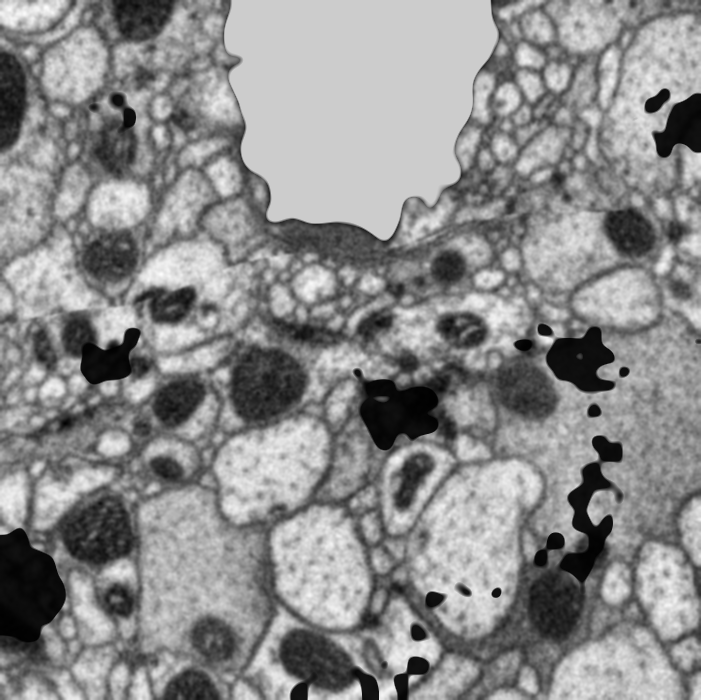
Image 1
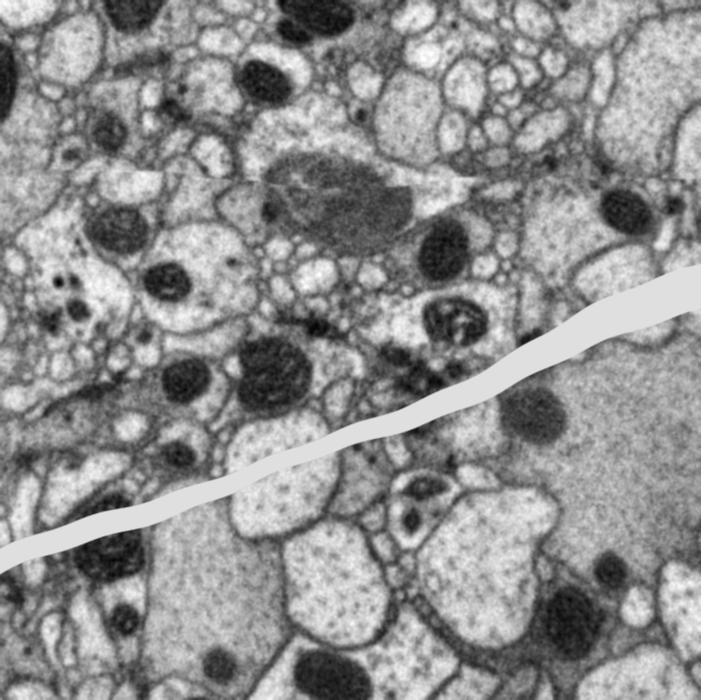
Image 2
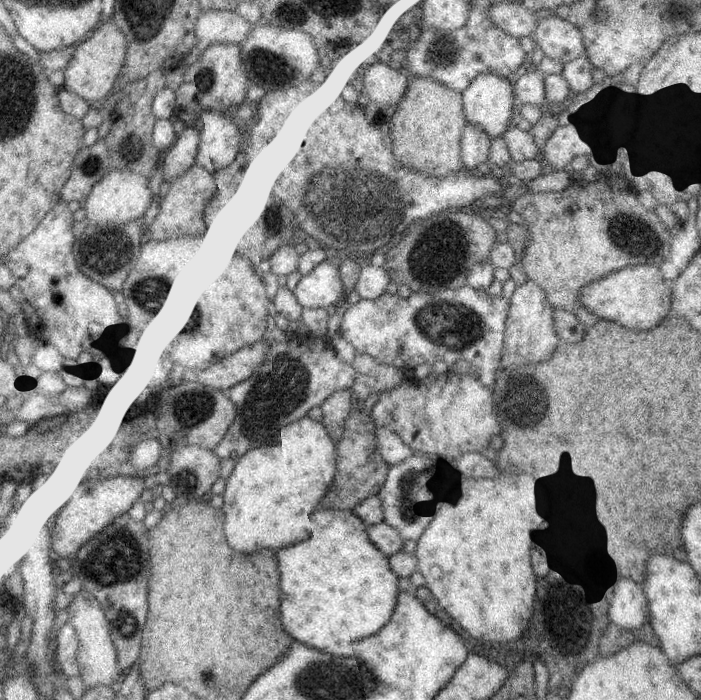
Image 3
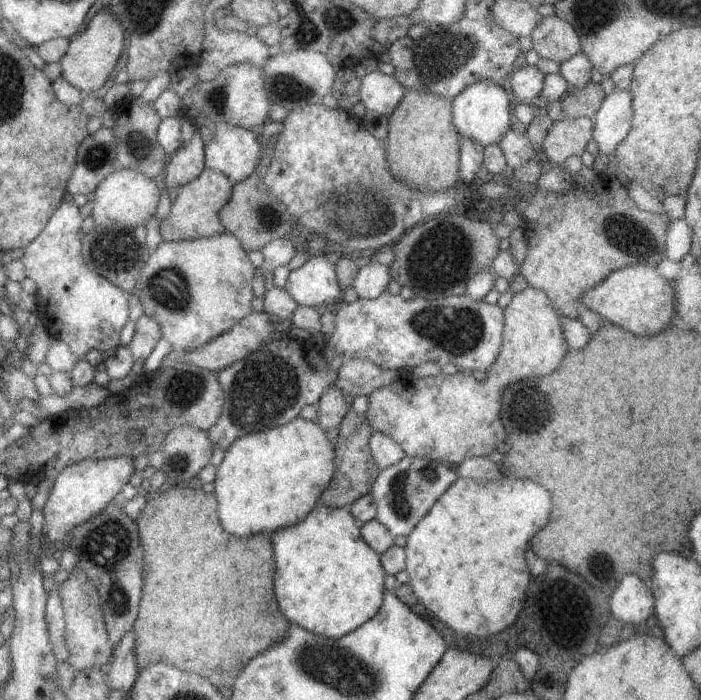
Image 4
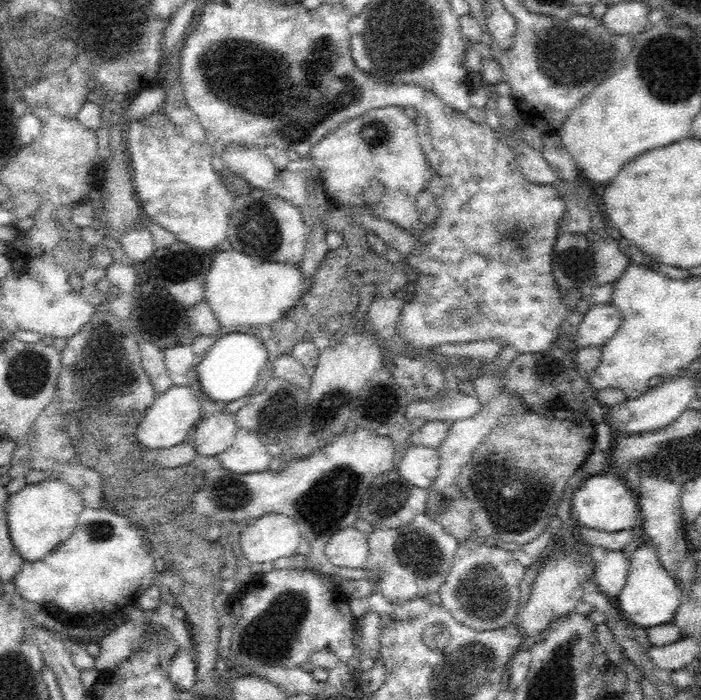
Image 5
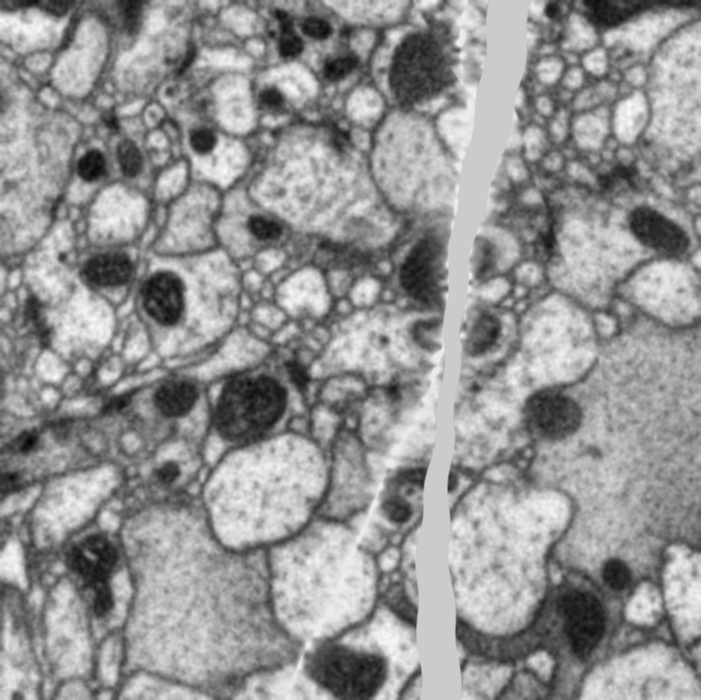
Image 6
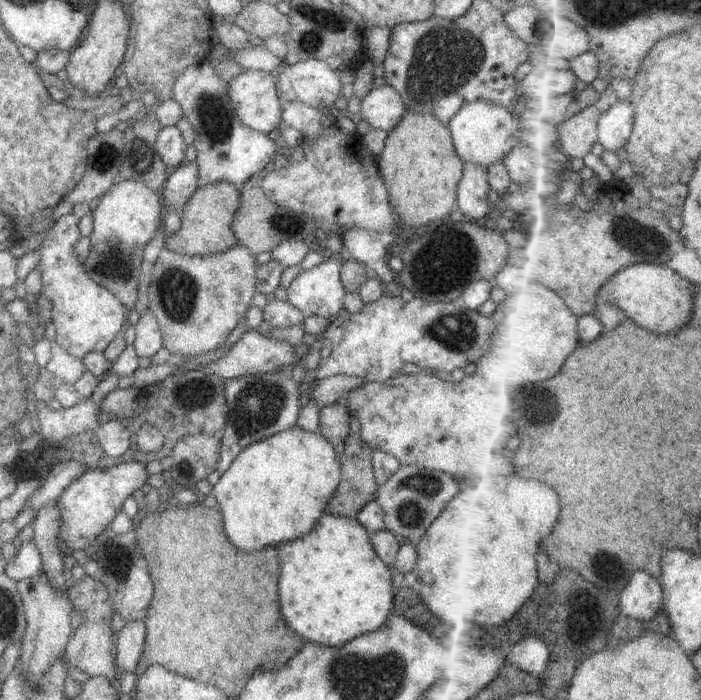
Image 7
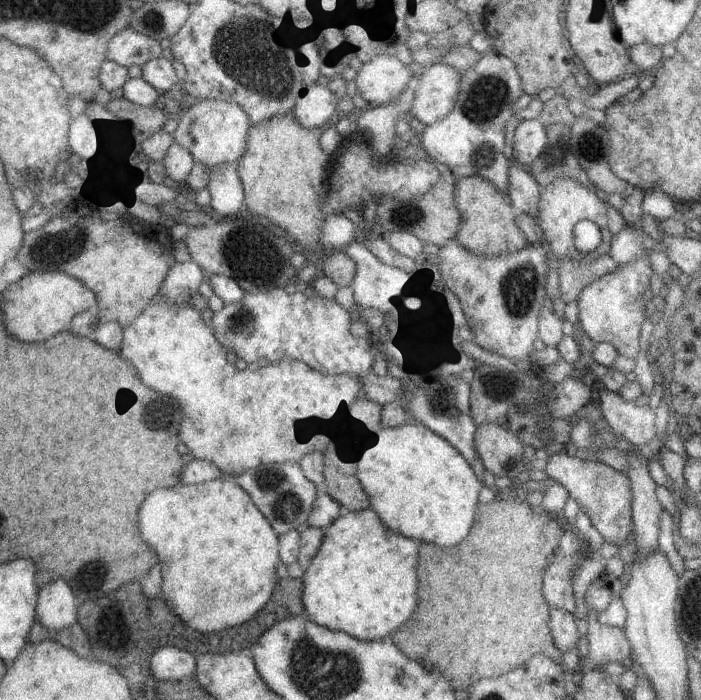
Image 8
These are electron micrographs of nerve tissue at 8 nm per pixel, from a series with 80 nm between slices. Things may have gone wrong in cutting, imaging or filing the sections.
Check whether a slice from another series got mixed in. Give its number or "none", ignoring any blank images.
5

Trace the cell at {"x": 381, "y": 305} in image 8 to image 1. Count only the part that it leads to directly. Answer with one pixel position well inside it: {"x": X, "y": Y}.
{"x": 314, "y": 283}

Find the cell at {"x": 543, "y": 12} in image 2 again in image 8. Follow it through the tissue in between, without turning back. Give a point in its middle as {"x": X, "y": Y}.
{"x": 131, "y": 48}

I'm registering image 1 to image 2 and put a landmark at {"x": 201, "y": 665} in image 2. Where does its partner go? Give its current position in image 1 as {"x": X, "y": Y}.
{"x": 197, "y": 638}

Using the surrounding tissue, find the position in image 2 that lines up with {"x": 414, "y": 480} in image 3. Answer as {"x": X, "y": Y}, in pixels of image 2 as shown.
{"x": 420, "y": 490}

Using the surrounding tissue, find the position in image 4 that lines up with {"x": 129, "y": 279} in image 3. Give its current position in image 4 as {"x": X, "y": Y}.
{"x": 138, "y": 275}

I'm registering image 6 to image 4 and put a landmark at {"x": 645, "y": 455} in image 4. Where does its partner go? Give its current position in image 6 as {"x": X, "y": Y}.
{"x": 665, "y": 445}

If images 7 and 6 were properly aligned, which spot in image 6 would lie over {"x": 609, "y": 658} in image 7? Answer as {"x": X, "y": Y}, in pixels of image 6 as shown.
{"x": 615, "y": 668}

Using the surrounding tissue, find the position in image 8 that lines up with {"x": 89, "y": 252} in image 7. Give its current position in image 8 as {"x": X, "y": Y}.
{"x": 610, "y": 245}

